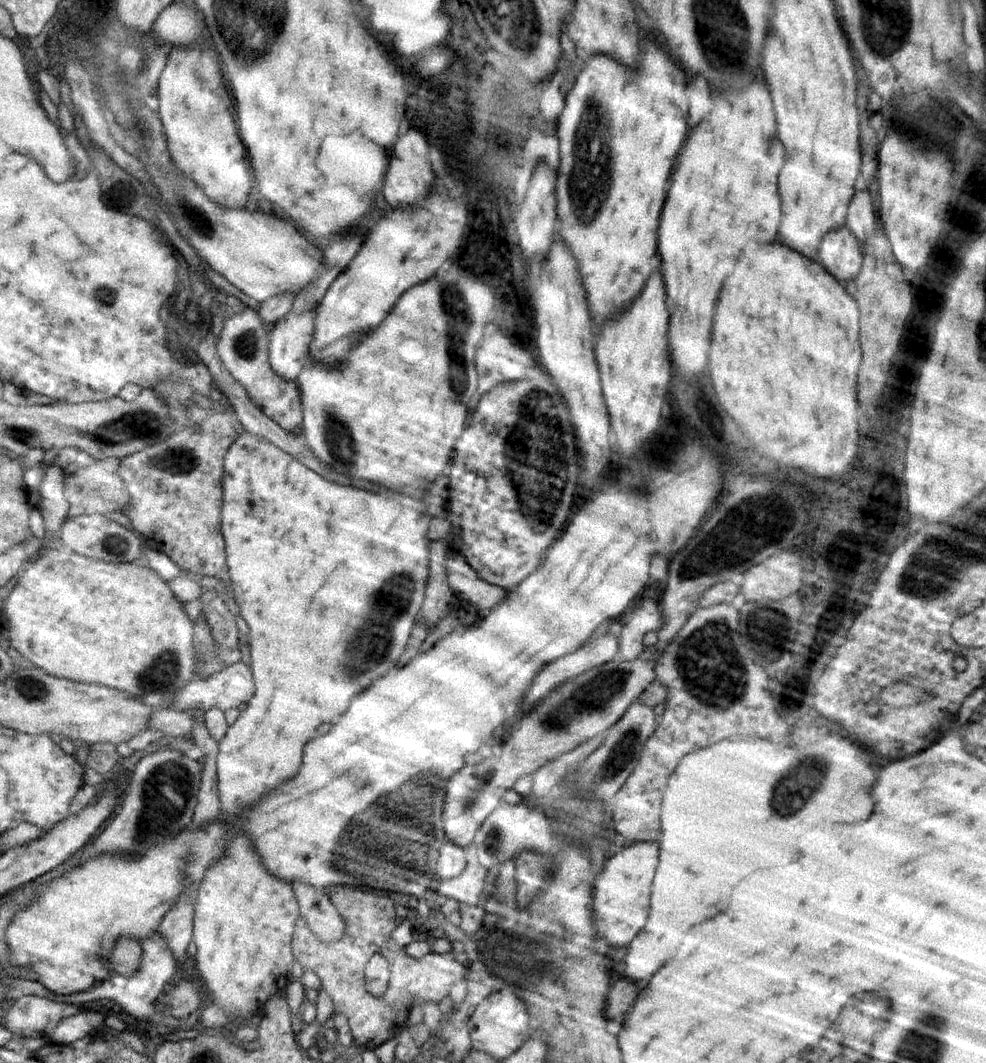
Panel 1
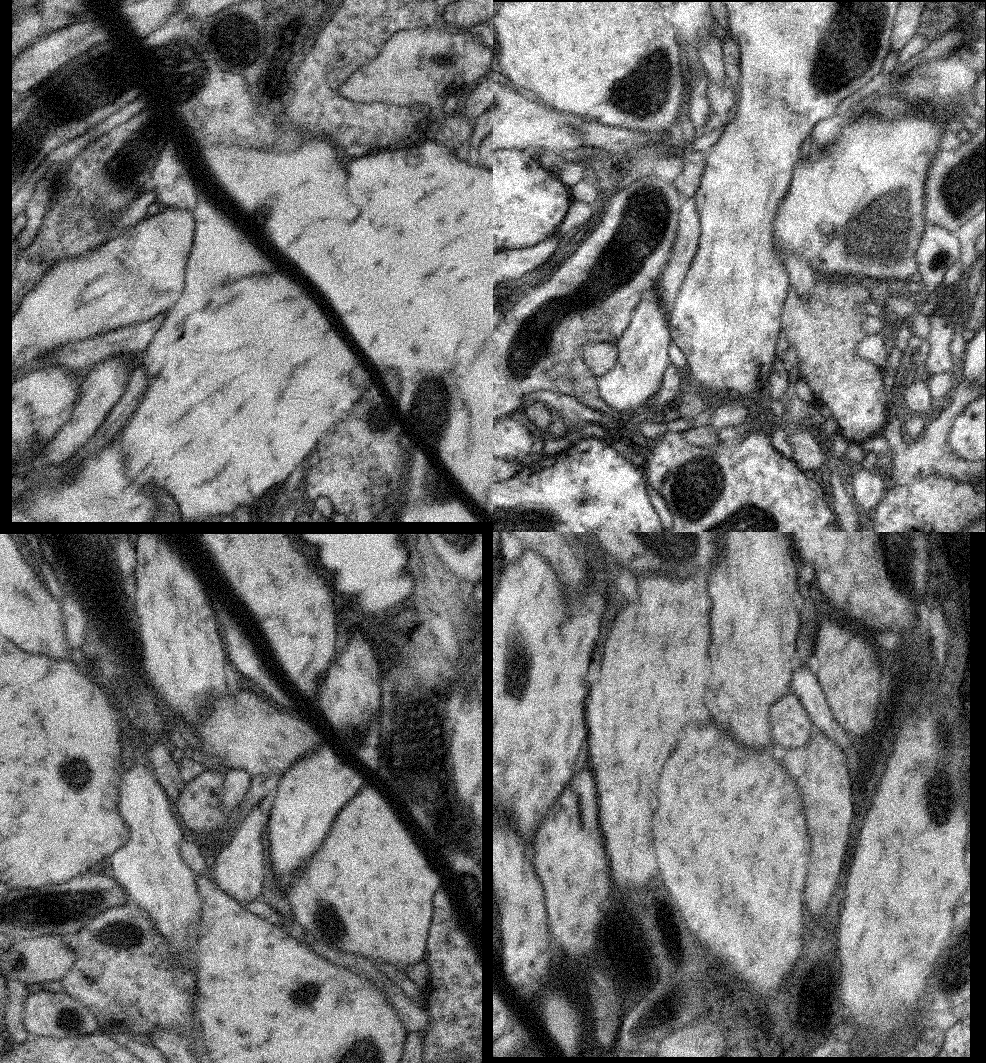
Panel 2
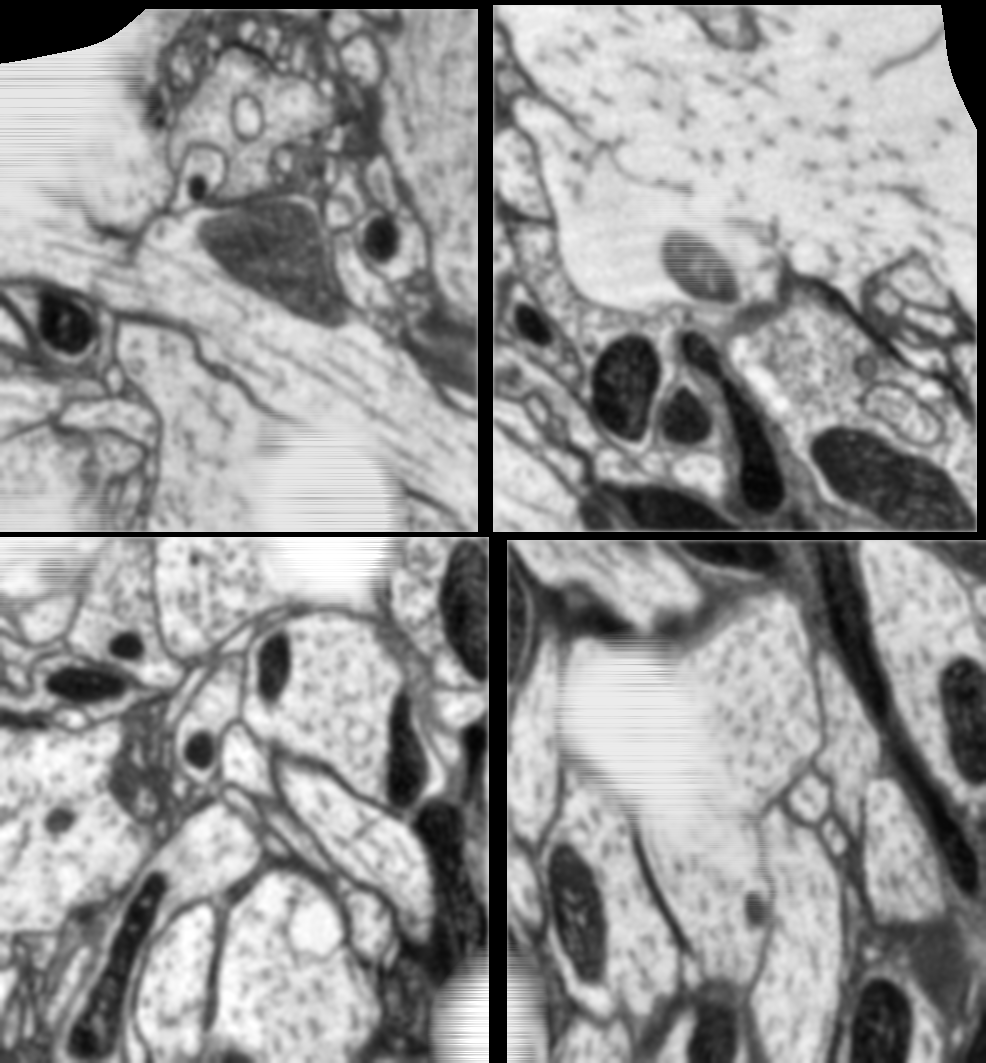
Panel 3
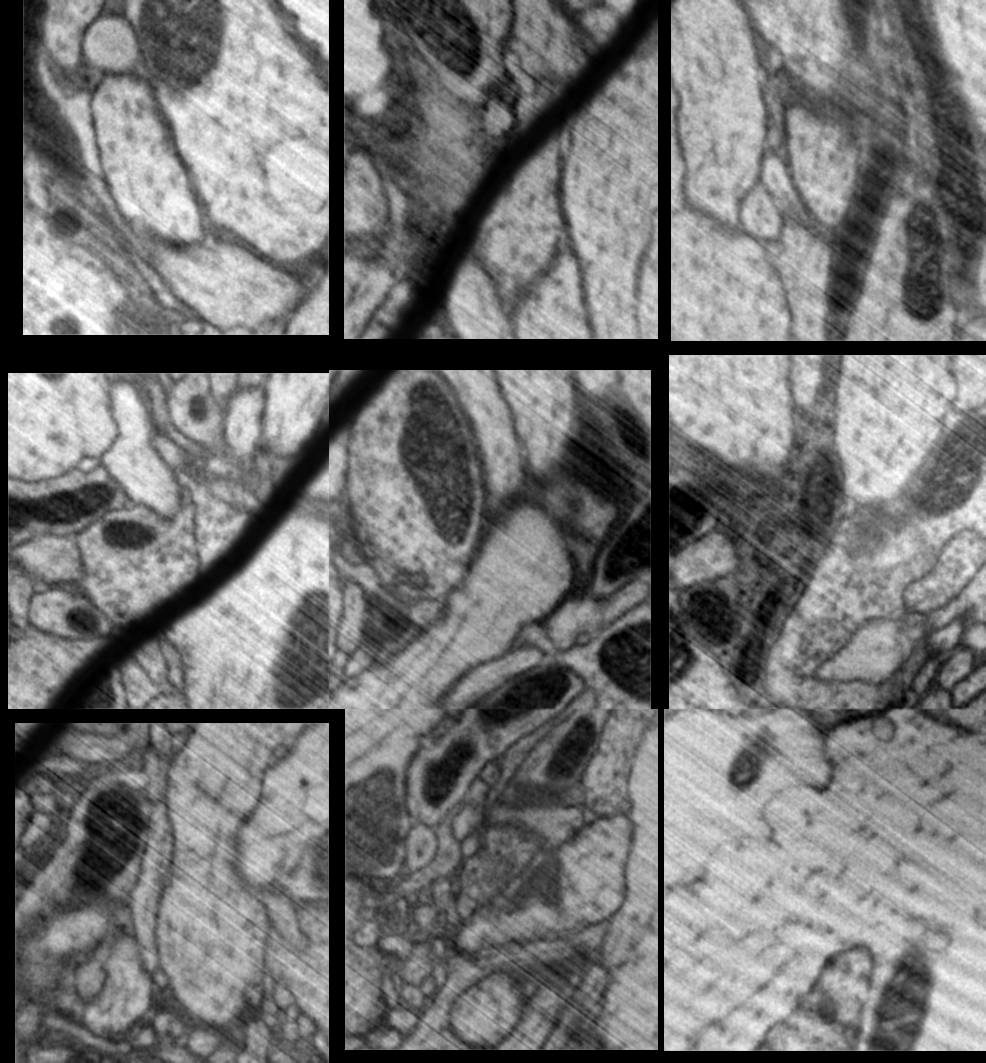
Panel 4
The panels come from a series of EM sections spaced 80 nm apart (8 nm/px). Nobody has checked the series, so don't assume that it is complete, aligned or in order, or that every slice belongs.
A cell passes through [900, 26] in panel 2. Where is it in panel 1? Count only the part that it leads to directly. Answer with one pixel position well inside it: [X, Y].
[440, 593]

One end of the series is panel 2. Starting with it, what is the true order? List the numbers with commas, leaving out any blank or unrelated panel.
2, 4, 1, 3

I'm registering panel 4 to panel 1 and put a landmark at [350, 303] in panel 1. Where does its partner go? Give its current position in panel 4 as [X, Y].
[319, 324]

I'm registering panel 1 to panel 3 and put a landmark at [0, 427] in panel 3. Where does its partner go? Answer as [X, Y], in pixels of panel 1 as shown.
[95, 693]

